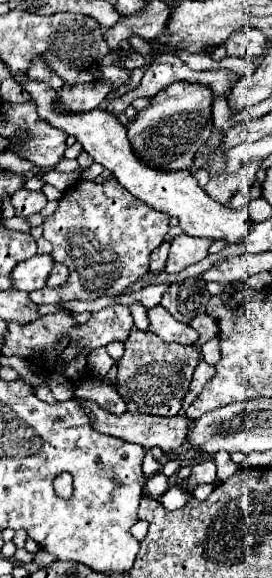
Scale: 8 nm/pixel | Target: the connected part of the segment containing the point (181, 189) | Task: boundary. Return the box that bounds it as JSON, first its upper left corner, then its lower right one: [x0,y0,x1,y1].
[16,75,250,243]

